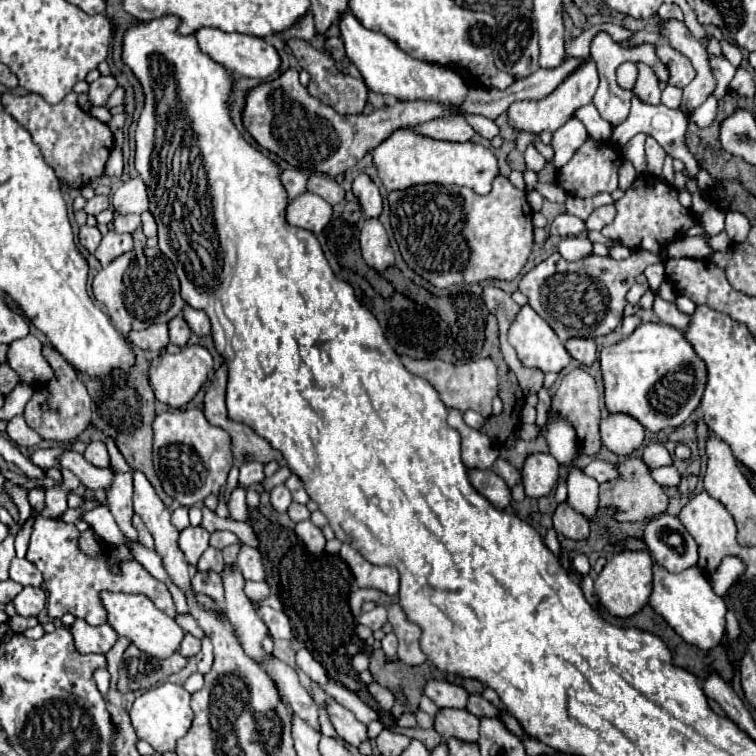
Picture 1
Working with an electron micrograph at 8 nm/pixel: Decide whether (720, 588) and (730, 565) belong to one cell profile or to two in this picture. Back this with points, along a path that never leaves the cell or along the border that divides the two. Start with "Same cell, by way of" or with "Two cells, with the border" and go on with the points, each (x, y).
Same cell, by way of (724, 577)

